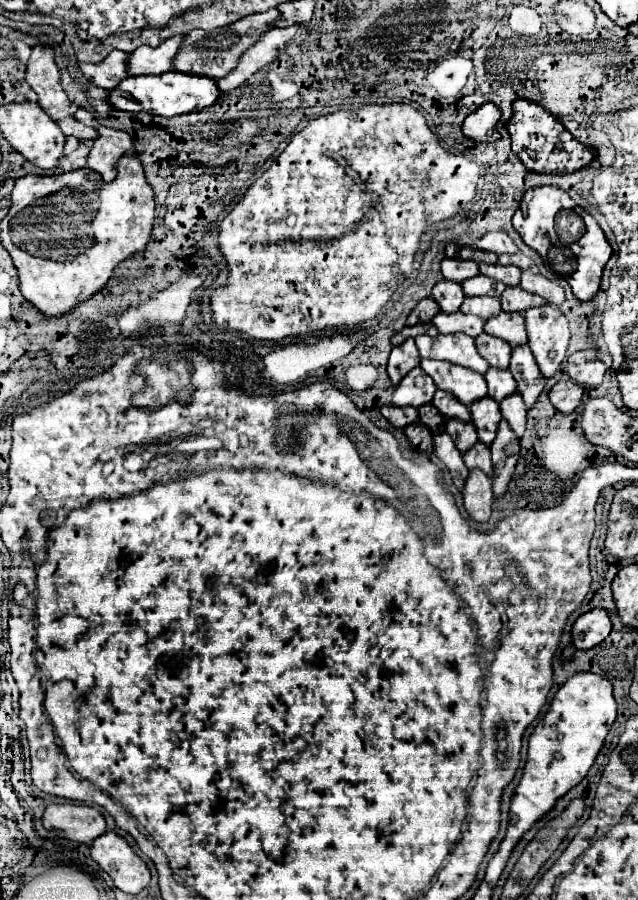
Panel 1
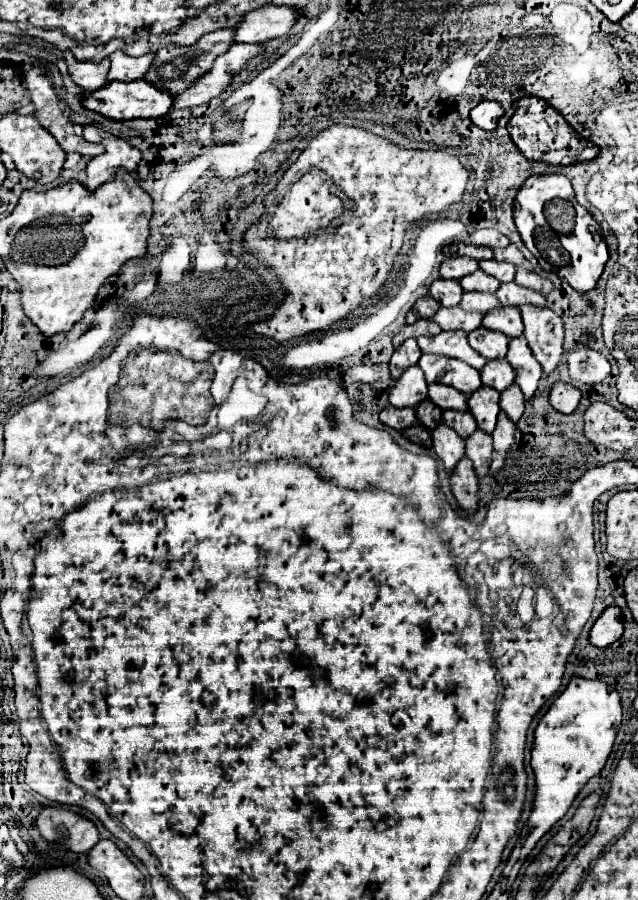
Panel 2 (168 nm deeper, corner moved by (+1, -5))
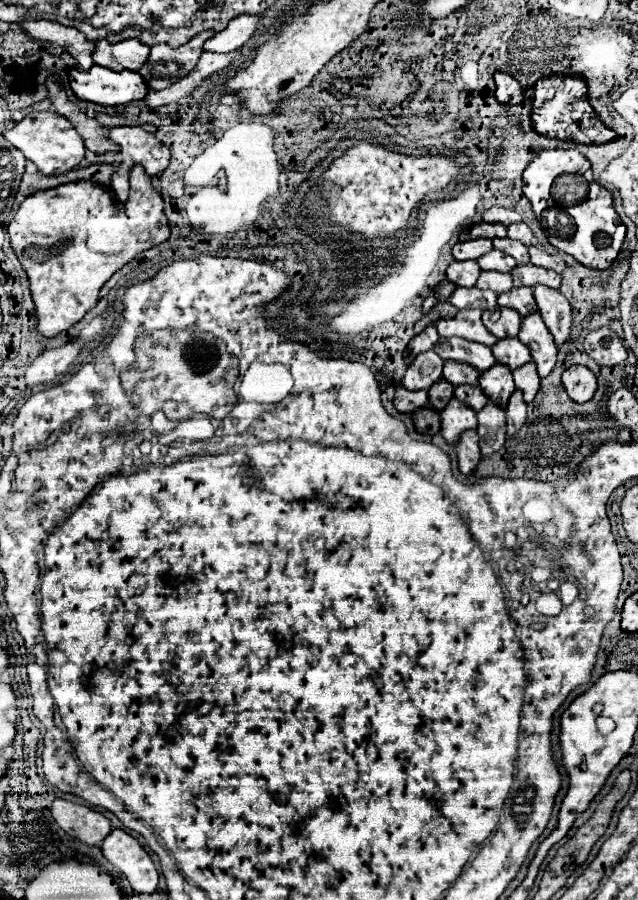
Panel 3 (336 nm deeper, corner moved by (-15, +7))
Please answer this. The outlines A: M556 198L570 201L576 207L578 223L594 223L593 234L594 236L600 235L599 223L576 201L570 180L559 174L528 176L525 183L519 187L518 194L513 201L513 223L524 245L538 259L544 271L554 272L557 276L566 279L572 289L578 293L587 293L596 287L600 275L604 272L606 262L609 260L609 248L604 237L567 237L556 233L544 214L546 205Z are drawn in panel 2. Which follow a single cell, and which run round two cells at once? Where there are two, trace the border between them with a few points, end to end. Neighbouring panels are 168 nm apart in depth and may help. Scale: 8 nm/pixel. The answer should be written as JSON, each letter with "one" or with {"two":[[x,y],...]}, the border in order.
{"A":"one"}

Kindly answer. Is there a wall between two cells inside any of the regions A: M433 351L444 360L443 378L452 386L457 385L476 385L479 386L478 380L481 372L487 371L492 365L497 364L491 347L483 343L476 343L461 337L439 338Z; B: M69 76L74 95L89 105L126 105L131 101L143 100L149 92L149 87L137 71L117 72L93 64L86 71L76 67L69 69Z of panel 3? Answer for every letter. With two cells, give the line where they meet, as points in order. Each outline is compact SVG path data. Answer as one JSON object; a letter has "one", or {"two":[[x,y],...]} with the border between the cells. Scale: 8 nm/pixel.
{"A":{"two":[[444,360],[452,359],[467,362],[481,371]]},"B":"one"}

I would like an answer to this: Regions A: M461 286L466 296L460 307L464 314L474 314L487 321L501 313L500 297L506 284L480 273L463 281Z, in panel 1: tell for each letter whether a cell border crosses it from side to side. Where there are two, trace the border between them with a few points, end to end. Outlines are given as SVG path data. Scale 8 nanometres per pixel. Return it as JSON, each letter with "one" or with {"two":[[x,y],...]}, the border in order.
{"A":{"two":[[466,296],[492,295],[499,298]]}}

